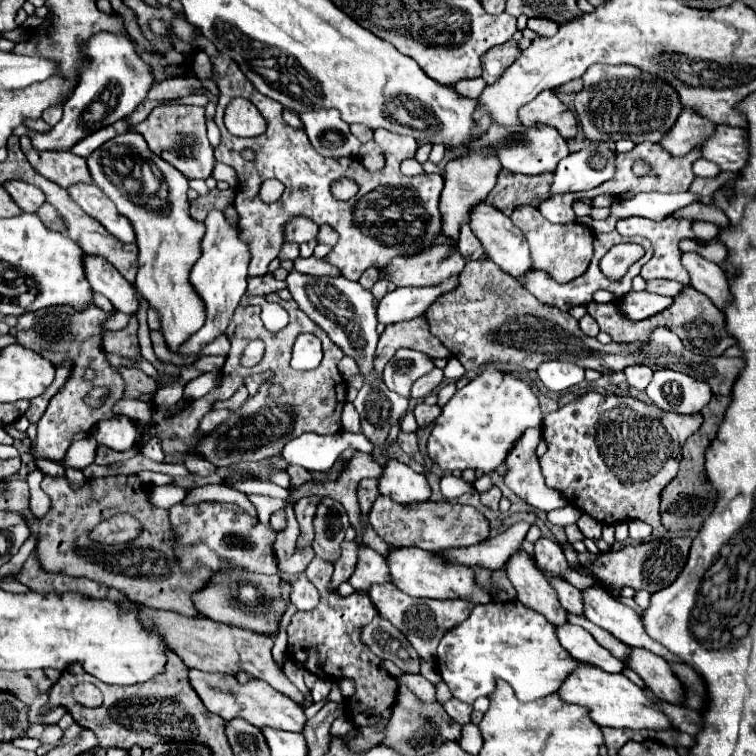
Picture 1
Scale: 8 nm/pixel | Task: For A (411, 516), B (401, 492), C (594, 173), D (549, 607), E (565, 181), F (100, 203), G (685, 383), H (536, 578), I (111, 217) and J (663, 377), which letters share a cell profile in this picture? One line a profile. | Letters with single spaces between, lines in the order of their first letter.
A
B
C E
D H
F I
G J

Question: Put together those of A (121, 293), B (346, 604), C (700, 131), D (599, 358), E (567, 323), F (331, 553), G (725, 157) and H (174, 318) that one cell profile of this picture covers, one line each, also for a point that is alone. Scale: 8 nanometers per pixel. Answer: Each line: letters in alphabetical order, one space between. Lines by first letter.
A
B
C
D E
F
G
H

